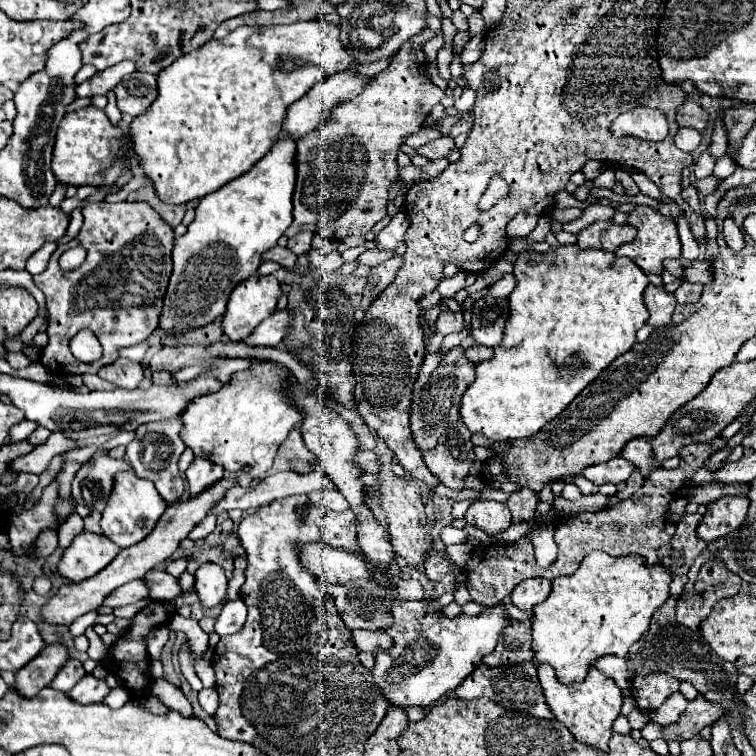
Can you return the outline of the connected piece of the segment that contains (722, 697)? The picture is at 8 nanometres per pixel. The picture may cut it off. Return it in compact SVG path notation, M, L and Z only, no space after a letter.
M669 597L653 613L649 631L643 633L643 637L629 649L633 663L635 663L635 671L639 675L647 675L647 673L655 673L655 671L669 673L671 677L675 677L679 681L693 683L697 687L697 691L701 691L707 699L721 703L723 711L731 709L731 705L737 701L735 699L737 669L731 663L719 659L711 651L711 647L703 641L699 631L691 631L675 621L675 605L677 605L677 599Z

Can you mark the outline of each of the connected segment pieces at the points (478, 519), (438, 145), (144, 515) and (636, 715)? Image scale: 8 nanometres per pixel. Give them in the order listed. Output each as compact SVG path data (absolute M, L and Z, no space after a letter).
M473 501L465 513L465 519L467 523L481 527L489 535L511 525L511 513L507 505L499 501Z
M439 137L439 139L419 147L417 153L425 155L429 159L441 159L441 157L447 157L447 153L453 151L453 149L455 149L455 139L453 137Z
M131 467L129 470L115 475L113 493L111 493L109 503L101 517L101 529L121 549L131 547L131 545L139 543L141 539L145 539L153 531L153 527L155 527L157 519L163 515L165 507L167 505L159 505L159 493L154 484L149 480L137 477Z
M635 707L628 715L628 721L631 728L641 730L649 721L649 715L647 712L642 711L638 707Z

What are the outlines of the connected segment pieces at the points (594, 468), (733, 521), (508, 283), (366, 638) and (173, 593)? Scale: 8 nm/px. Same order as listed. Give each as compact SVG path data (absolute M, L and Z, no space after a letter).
M615 457L609 459L605 463L599 465L589 465L587 469L583 469L583 475L593 481L595 485L603 485L603 483L621 483L627 481L629 475L633 471L633 463L623 459L623 457Z
M727 495L715 503L709 503L703 521L697 527L697 537L711 543L723 535L733 533L743 525L747 517L747 507L747 495Z
M503 273L501 279L497 279L493 285L487 287L488 294L495 298L507 297L507 293L511 293L515 287L515 277L511 273Z
M353 631L353 641L359 651L369 653L379 653L391 647L391 637L387 637L385 631Z
M149 571L145 575L145 581L149 585L149 593L151 593L151 599L157 601L171 601L173 597L177 597L181 593L181 587L179 587L179 579L165 573L165 571Z

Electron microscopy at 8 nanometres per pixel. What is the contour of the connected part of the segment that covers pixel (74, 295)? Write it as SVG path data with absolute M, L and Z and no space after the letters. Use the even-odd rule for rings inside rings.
M97 201L87 203L81 213L85 217L81 233L65 247L57 247L47 269L33 275L33 283L45 293L49 309L49 345L43 349L41 359L51 359L51 367L63 367L63 375L97 373L101 365L113 363L119 357L119 347L131 347L145 341L157 329L163 295L173 267L173 229L149 203ZM75 245L87 249L87 259L75 271L63 273L57 259L65 249ZM69 287L75 287L75 291L69 291ZM81 329L91 329L101 341L103 357L95 363L83 363L69 351L69 341Z

